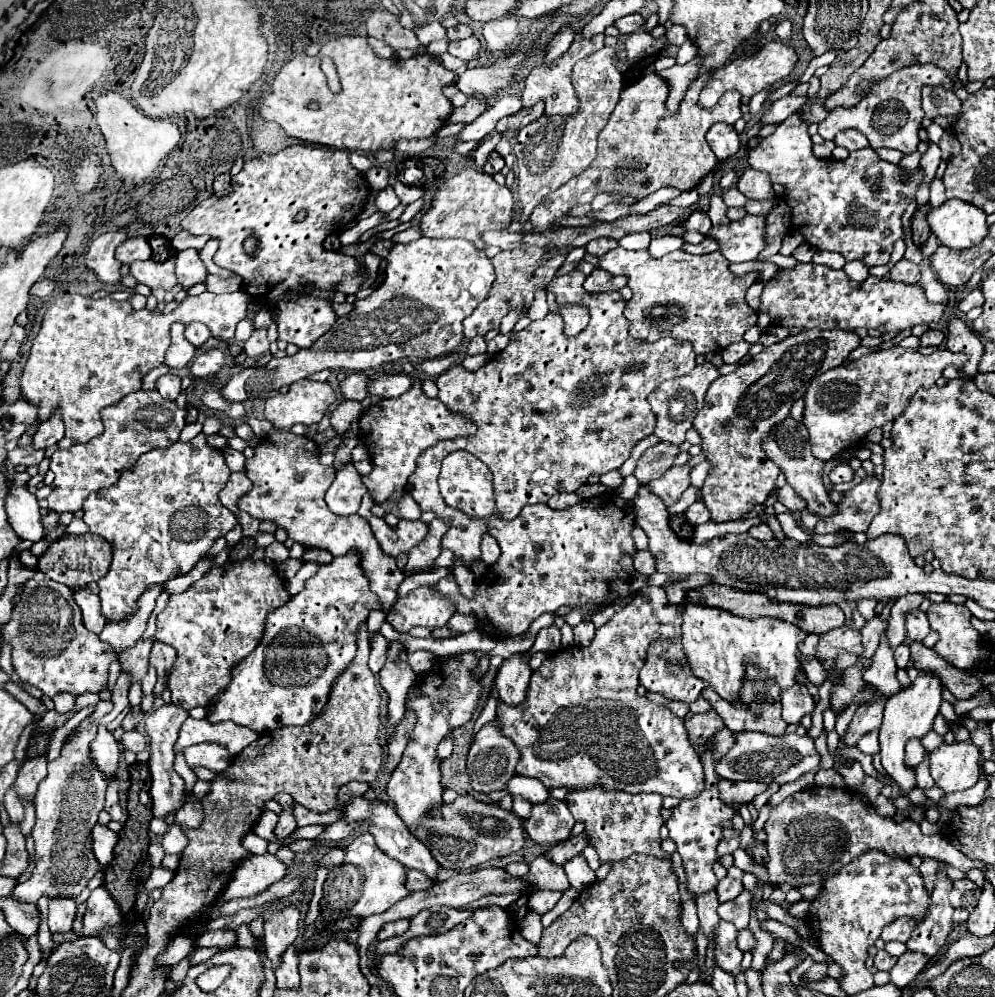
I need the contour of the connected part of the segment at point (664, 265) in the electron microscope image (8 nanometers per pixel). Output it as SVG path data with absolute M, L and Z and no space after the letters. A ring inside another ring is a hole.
M617 247L601 257L599 267L609 267L611 257L619 259L617 273L629 277L627 285L633 291L633 297L625 307L625 317L631 323L629 335L633 339L657 341L661 337L673 337L677 341L689 341L695 353L701 355L721 351L727 345L741 341L747 327L757 321L757 313L747 305L745 293L759 281L759 273L733 275L729 271L731 263L721 251L709 255L675 251L661 259L653 259L647 251L623 251L623 247Z

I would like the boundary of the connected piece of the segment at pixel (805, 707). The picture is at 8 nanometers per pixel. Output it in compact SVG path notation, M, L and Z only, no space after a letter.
M795 685L781 693L781 705L783 705L783 719L787 723L799 723L803 715L809 715L815 709L815 699L805 685Z

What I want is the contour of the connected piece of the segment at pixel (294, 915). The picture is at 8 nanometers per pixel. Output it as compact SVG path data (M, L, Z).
M285 909L279 915L265 921L265 949L273 965L273 971L281 965L281 957L299 935L299 911Z

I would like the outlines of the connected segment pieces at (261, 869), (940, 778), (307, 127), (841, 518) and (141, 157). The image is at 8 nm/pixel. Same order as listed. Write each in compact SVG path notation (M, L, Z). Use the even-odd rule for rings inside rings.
M271 853L265 855L253 855L239 869L235 869L229 885L223 889L223 897L219 897L219 903L231 901L237 897L251 897L267 889L271 883L279 881L285 875L287 867Z
M971 741L965 743L943 743L931 751L931 777L935 785L945 793L963 791L977 783L979 749Z
M339 37L325 43L315 57L293 57L275 77L259 113L265 121L281 125L289 137L305 143L375 153L393 149L399 139L425 139L435 135L453 111L451 101L443 95L443 87L451 85L455 77L435 57L379 59L365 37ZM325 55L335 61L341 93L331 93L327 87L325 73L321 71L321 59ZM311 103L317 103L317 109L309 109Z
M865 477L857 487L845 493L841 499L839 513L835 517L823 519L815 525L815 533L835 533L841 529L859 533L867 531L871 519L879 513L879 487L881 481L877 477Z
M105 93L97 99L97 123L105 135L105 149L113 169L123 181L143 185L149 177L155 175L159 161L167 157L179 143L179 129L169 119L149 119L137 111L127 97L119 93Z

